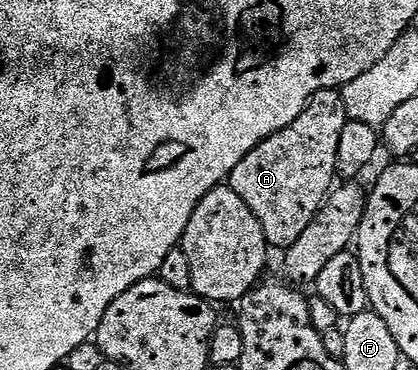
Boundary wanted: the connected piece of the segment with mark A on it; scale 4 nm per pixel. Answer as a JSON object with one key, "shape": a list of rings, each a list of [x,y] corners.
{"shape":[[[320,89],[314,97],[309,100],[309,106],[301,112],[299,119],[283,131],[272,133],[266,141],[259,143],[243,158],[235,167],[235,171],[227,178],[229,188],[251,207],[255,219],[263,227],[265,241],[274,250],[286,251],[299,239],[303,231],[310,227],[311,221],[315,219],[316,213],[329,196],[335,185],[337,177],[337,156],[339,155],[339,135],[343,135],[343,127],[347,118],[343,99],[336,89]]]}

